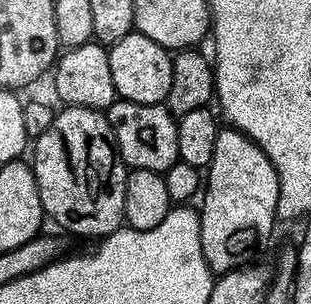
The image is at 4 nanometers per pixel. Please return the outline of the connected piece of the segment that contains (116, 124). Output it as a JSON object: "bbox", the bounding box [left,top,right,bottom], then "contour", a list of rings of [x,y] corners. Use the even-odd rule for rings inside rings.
{"bbox":[106,99,180,174],"contour":[[[118,99],[106,111],[110,127],[114,131],[116,150],[129,170],[145,169],[164,174],[180,160],[178,155],[177,118],[172,116],[167,104],[151,105]]]}

